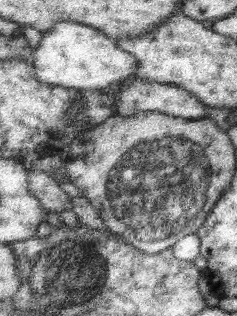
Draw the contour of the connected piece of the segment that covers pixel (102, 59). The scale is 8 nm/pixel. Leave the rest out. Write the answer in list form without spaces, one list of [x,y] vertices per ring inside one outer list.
[[[61,22],[43,32],[41,41],[32,49],[32,67],[42,83],[79,90],[81,93],[101,91],[135,78],[138,59],[119,47],[117,40],[98,28],[75,22]]]

